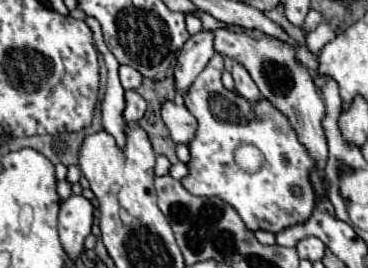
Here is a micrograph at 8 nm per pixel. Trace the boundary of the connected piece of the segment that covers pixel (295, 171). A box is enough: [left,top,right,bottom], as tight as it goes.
[182,54,316,234]

